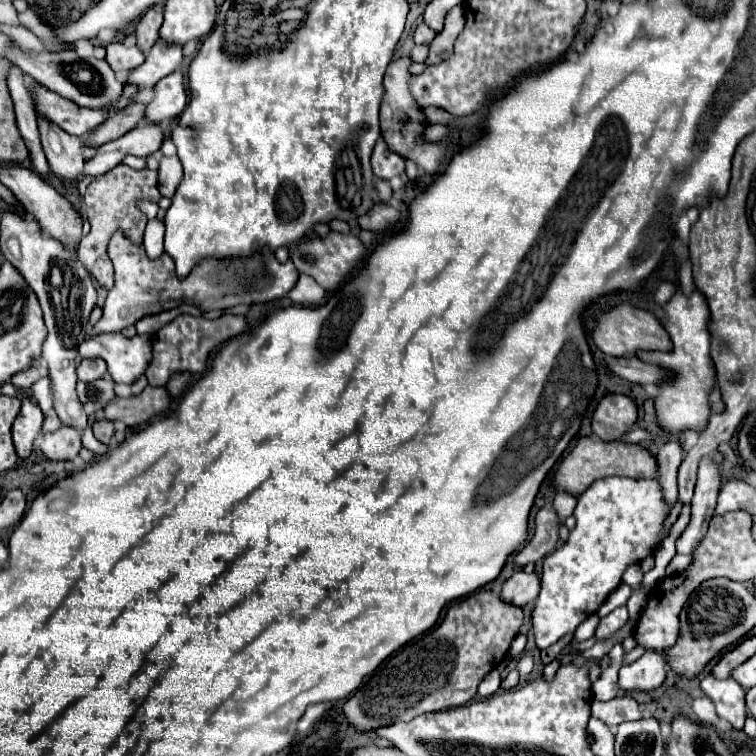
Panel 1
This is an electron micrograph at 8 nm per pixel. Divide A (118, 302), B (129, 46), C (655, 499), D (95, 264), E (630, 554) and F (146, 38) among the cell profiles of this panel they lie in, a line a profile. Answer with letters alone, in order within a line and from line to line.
A
B
C E
D
F

